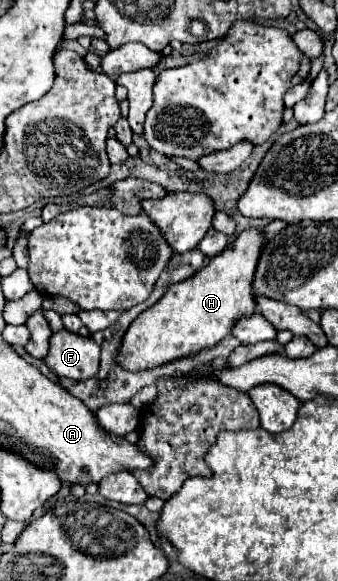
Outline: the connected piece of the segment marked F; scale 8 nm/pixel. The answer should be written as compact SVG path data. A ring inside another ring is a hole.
M59 330L49 338L49 356L45 364L59 378L87 380L99 370L99 346L91 336L77 336L69 330Z

